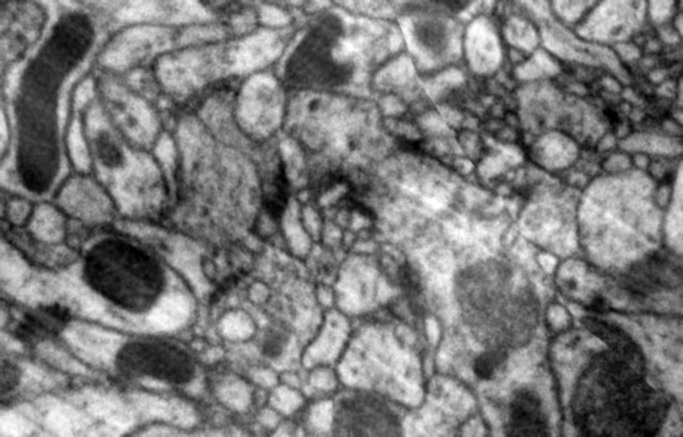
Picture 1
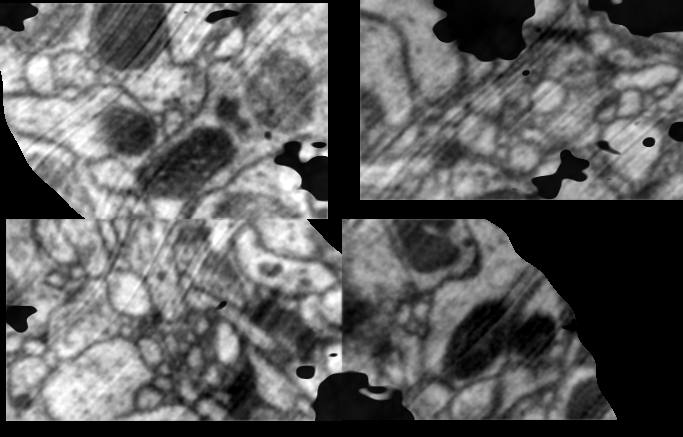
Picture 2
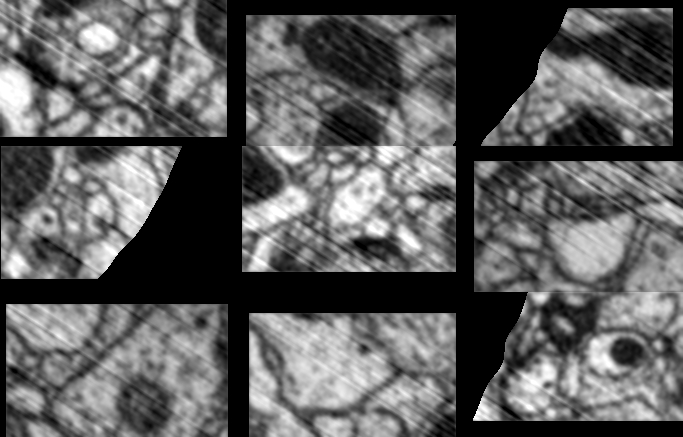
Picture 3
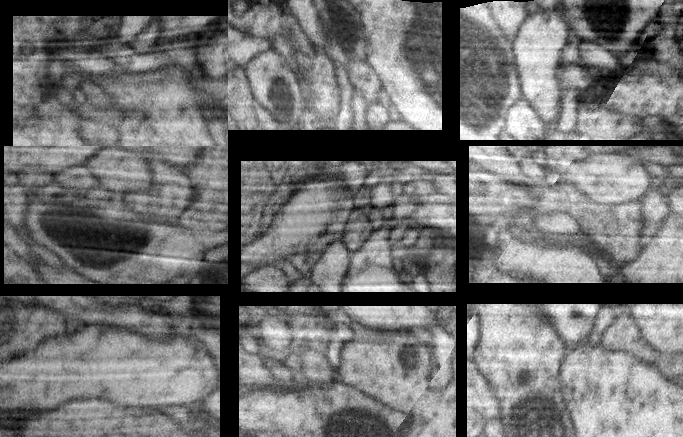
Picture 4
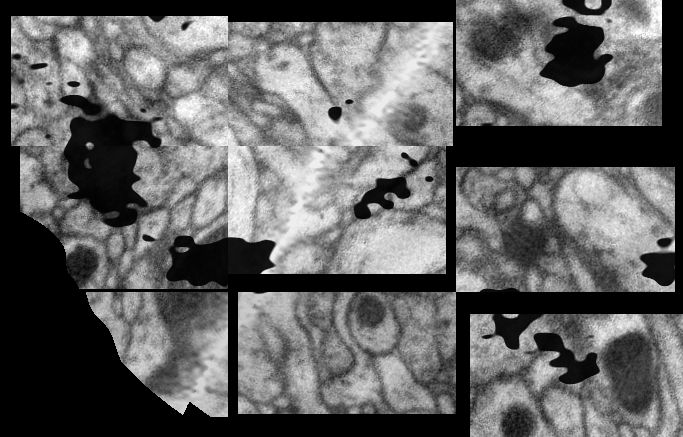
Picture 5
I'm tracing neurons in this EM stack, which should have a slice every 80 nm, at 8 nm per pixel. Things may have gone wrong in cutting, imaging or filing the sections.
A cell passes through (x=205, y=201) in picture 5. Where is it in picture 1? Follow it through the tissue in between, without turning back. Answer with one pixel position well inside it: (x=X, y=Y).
(x=484, y=45)

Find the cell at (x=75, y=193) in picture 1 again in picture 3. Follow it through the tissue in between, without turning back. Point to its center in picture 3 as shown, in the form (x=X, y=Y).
(x=379, y=433)

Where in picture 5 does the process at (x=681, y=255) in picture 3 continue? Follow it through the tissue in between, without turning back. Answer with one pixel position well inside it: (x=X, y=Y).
(x=432, y=118)

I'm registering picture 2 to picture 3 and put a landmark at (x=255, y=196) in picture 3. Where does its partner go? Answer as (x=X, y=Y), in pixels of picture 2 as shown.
(x=444, y=353)

